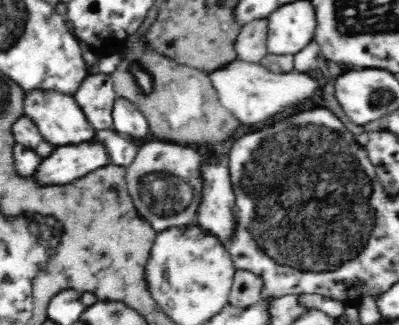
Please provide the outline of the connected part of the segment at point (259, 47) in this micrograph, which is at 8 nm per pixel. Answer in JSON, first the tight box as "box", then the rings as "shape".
{"box":[235,16,269,63],"shape":[[[260,16],[244,23],[235,44],[238,58],[249,63],[261,61],[269,53],[267,48],[268,35],[268,16]]]}

